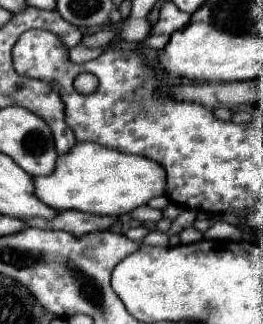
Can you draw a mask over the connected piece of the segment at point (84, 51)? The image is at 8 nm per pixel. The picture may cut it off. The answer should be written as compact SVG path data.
M81 44L71 48L69 51L69 58L72 62L76 64L82 64L92 59L99 57L106 49L108 49L112 44L105 45L105 47L99 47L95 49L82 48L85 47Z

